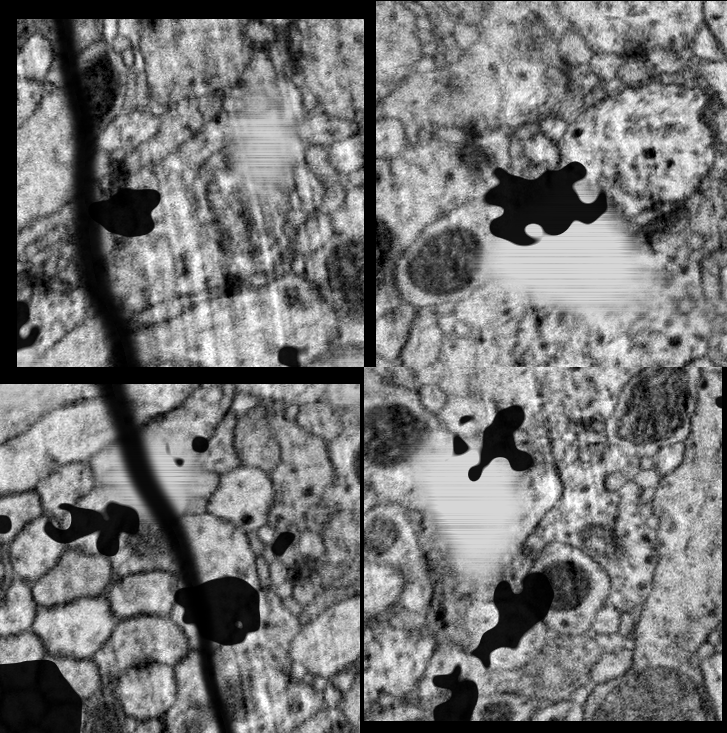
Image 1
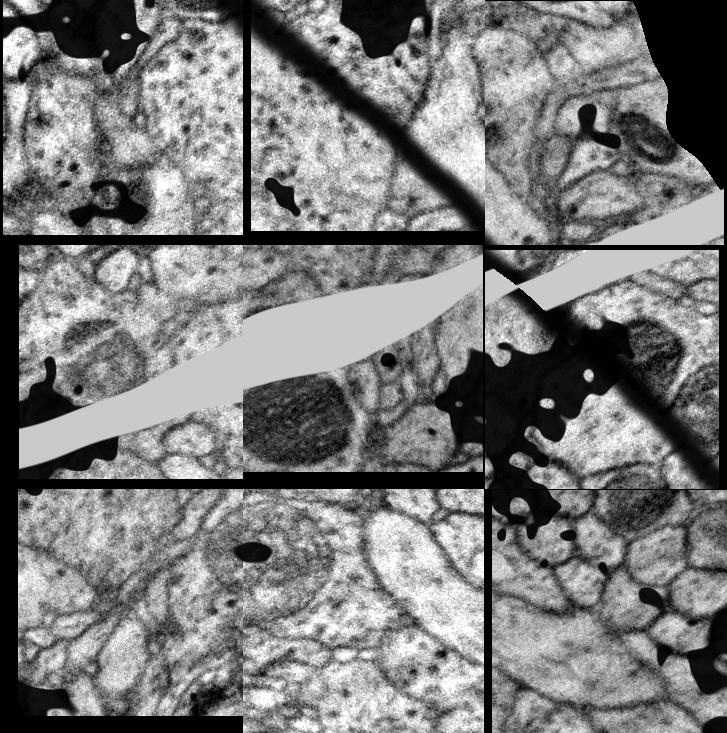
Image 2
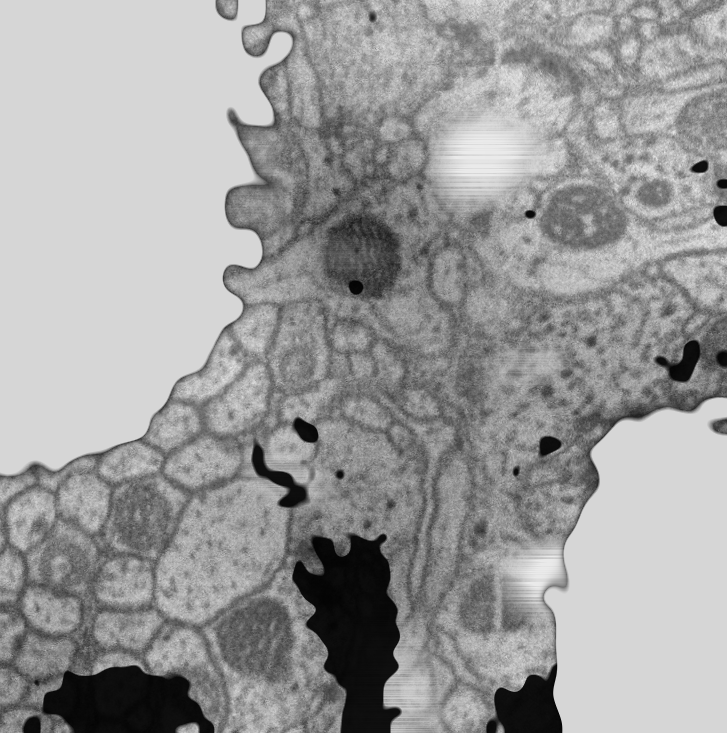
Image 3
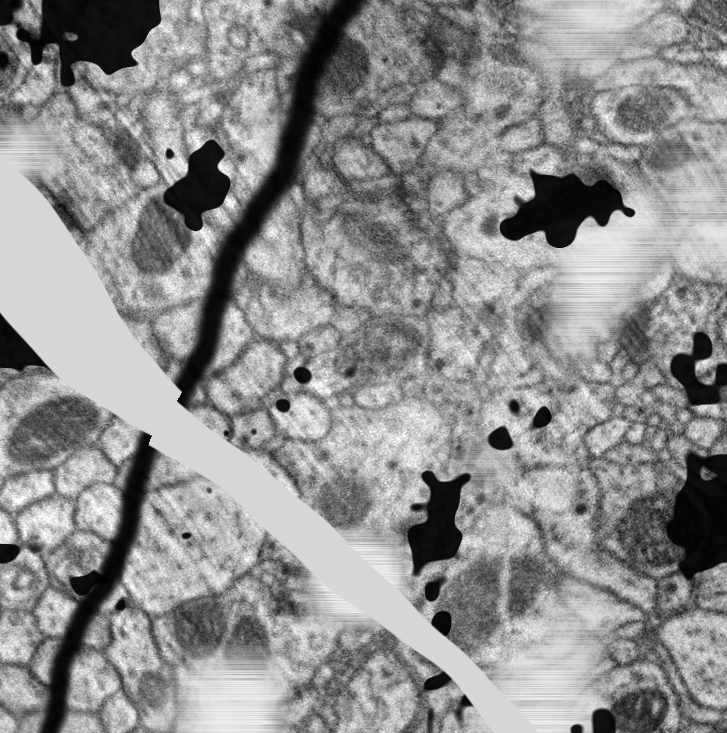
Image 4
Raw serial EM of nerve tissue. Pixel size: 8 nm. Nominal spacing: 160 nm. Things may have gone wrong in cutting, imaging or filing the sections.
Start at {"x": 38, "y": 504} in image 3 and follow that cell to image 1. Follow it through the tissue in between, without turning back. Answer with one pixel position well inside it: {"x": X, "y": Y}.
{"x": 38, "y": 544}

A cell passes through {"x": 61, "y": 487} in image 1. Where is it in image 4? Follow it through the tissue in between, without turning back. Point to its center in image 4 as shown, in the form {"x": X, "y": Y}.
{"x": 87, "y": 466}

